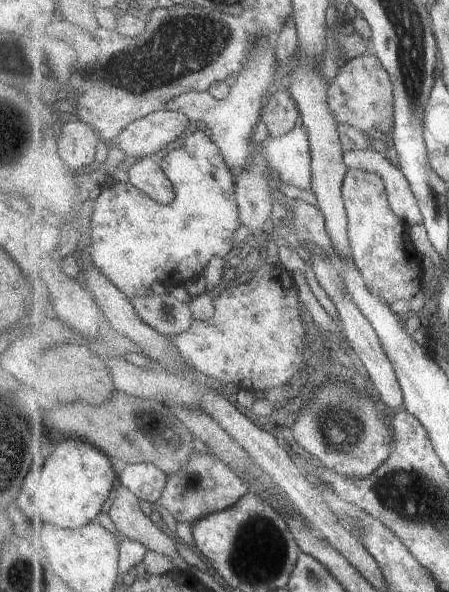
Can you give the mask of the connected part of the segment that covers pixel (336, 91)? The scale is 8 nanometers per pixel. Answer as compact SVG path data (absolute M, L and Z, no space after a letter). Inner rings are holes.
M366 54L347 61L338 76L331 80L328 94L329 105L338 125L346 123L365 133L375 128L384 136L393 132L395 123L393 84L388 71L375 54Z

